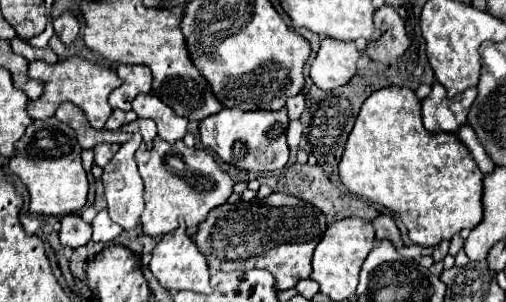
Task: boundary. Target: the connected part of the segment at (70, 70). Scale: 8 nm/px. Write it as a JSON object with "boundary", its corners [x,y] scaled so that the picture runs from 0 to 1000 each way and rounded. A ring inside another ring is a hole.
{"boundary":[[[136,189],[136,195],[117,202],[109,215],[97,215],[89,202],[65,202],[57,215],[57,255],[61,262],[81,262],[89,275],[89,308],[81,315],[81,328],[61,334],[53,348],[53,368],[65,394],[97,394],[97,387],[109,381],[117,341],[140,334],[140,341],[148,341],[152,354],[160,354],[168,368],[184,427],[204,427],[208,421],[208,401],[215,394],[215,381],[223,368],[211,321],[223,295],[231,295],[243,275],[223,228],[215,228],[208,215],[196,215],[196,209],[184,209],[168,189]]]}

